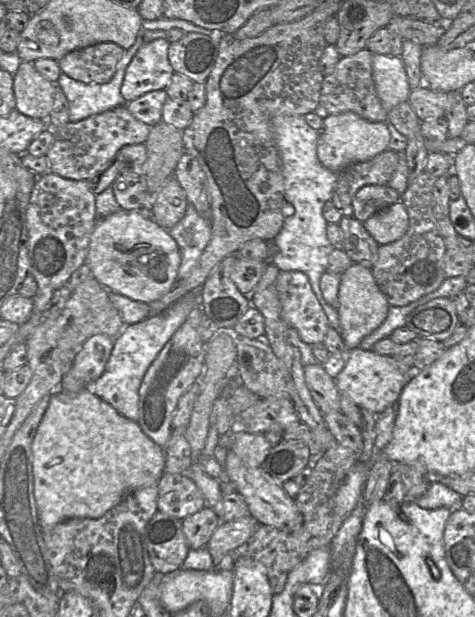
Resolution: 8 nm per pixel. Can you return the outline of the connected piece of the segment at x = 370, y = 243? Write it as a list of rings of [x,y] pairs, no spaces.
[[[342,217],[338,223],[343,233],[343,250],[353,263],[369,269],[377,260],[379,244],[372,238],[364,225],[352,217]]]

